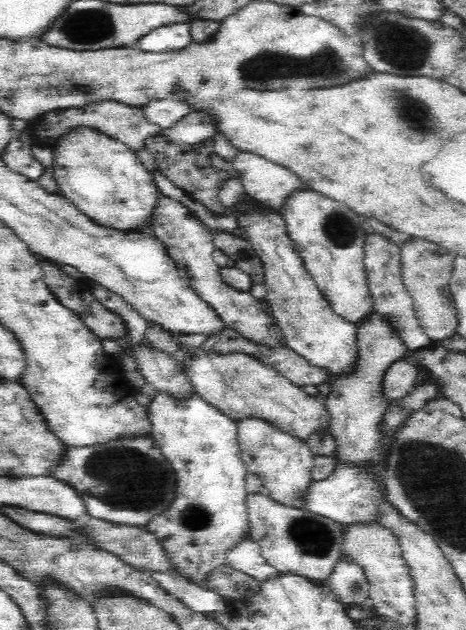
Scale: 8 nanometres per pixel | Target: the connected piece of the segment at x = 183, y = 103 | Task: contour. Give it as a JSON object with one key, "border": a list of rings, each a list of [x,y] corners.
{"border":[[[176,98],[152,102],[145,112],[152,121],[166,130],[178,127],[194,110],[193,104],[188,100]]]}

